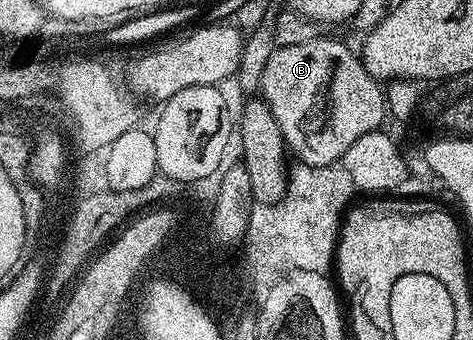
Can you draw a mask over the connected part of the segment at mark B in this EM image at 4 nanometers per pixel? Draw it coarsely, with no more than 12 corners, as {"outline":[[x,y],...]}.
{"outline":[[343,42],[277,47],[262,100],[300,164],[338,164],[388,112]]}

